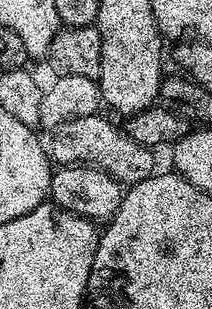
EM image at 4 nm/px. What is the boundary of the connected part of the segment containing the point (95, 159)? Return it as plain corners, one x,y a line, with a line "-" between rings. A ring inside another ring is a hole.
104,114
62,122
58,127
51,129
50,136
52,141
47,141
46,148
51,159
60,166
100,168
122,186
142,182
157,171
156,160
152,157
153,149
134,142
134,138
130,138
123,127
115,128

